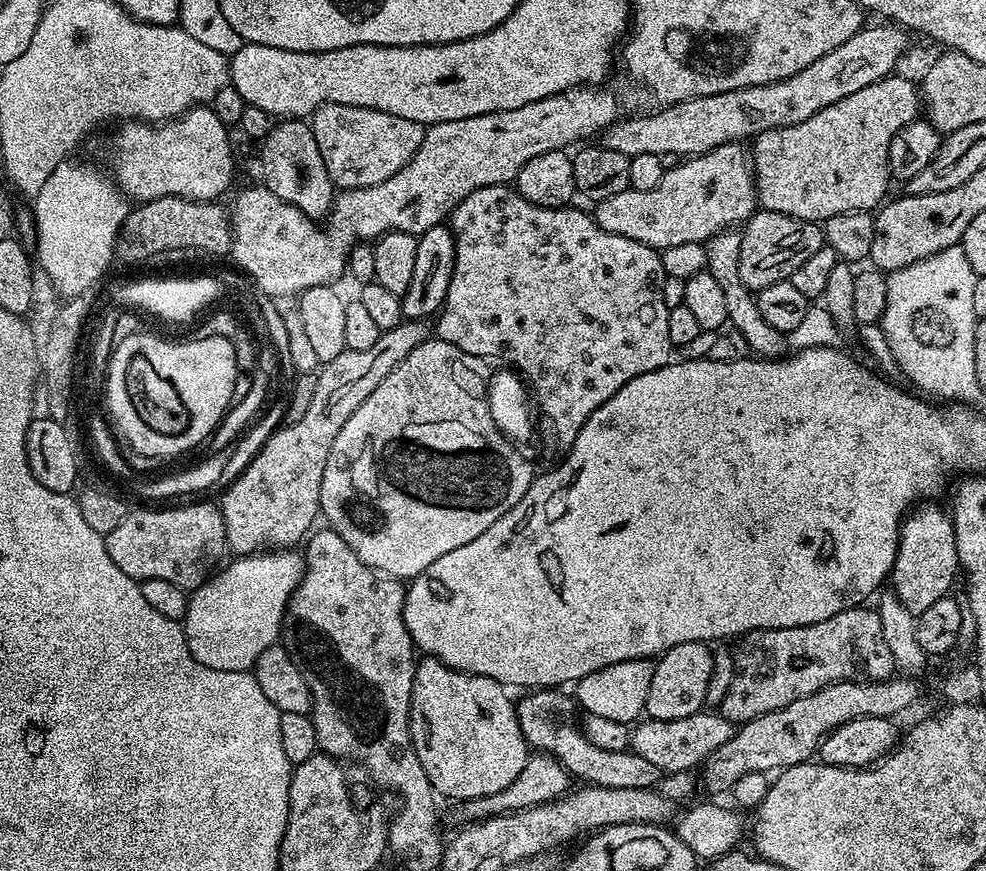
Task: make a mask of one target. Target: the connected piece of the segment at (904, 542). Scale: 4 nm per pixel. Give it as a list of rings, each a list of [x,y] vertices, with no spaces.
[[[920,512],[917,516],[909,515],[903,521],[900,530],[900,547],[896,549],[896,564],[892,568],[890,577],[891,591],[902,602],[902,606],[914,617],[922,614],[922,610],[928,609],[938,598],[949,595],[953,591],[952,583],[957,583],[960,572],[960,559],[958,558],[958,546],[956,545],[956,528],[952,524],[951,515],[939,516],[936,512]]]

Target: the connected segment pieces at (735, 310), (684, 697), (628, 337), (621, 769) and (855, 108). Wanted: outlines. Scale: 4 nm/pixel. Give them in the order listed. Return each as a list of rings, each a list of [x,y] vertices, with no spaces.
[[[732,230],[717,232],[711,240],[707,241],[706,251],[708,263],[706,270],[722,286],[722,295],[726,297],[726,310],[728,311],[728,324],[736,327],[744,335],[744,340],[753,348],[755,355],[760,358],[780,358],[785,355],[785,333],[774,330],[762,313],[758,311],[756,297],[750,289],[744,285],[742,278],[738,278],[738,250],[740,249],[740,236]]]
[[[695,640],[682,642],[666,650],[655,661],[650,678],[649,694],[645,700],[644,712],[654,720],[677,720],[701,711],[705,707],[706,686],[710,686],[713,649],[707,643]]]
[[[508,186],[495,188],[479,188],[474,190],[461,204],[456,205],[450,213],[450,227],[453,236],[456,237],[456,265],[450,282],[450,290],[444,299],[444,307],[438,313],[435,321],[435,335],[445,340],[450,346],[462,350],[471,356],[487,358],[493,362],[505,360],[505,365],[511,366],[526,381],[534,404],[544,411],[543,419],[556,427],[560,440],[564,446],[571,446],[578,430],[618,391],[630,378],[638,378],[638,374],[646,374],[650,370],[658,370],[664,364],[669,363],[674,345],[670,342],[670,330],[666,330],[668,321],[668,307],[660,293],[660,286],[664,283],[666,275],[662,263],[662,256],[657,249],[649,244],[634,242],[630,238],[622,238],[618,234],[610,234],[602,230],[591,215],[579,212],[576,206],[562,208],[543,208],[537,204],[531,204],[526,198],[522,198],[519,192]]]
[[[536,690],[523,695],[526,697],[517,701],[516,716],[519,718],[520,729],[529,747],[549,752],[563,765],[569,775],[574,774],[586,784],[612,789],[644,789],[653,788],[658,784],[662,773],[652,762],[631,751],[602,750],[584,737],[581,731],[560,724],[558,712],[552,706],[553,695],[555,693],[550,690]]]
[[[893,74],[876,80],[870,86],[818,110],[806,118],[806,122],[756,133],[751,141],[750,167],[754,173],[759,207],[765,212],[781,212],[796,220],[809,222],[823,222],[843,212],[875,209],[885,199],[883,196],[890,185],[890,142],[894,134],[902,131],[922,112],[922,96],[917,85],[915,88],[906,77],[900,75]]]

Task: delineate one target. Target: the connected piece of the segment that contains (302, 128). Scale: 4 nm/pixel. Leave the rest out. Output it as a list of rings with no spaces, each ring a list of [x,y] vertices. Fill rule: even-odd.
[[[284,118],[270,130],[270,134],[259,145],[260,164],[264,167],[266,187],[287,204],[294,205],[306,215],[320,218],[334,203],[334,185],[322,162],[318,142],[314,142],[311,123],[300,118]]]

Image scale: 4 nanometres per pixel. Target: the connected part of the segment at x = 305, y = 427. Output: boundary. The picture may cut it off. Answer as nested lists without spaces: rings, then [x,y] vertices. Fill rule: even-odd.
[[[405,319],[398,326],[394,326],[390,330],[386,330],[380,334],[378,342],[374,342],[374,346],[369,346],[367,350],[346,350],[342,354],[338,354],[338,358],[334,358],[334,362],[323,365],[319,369],[318,375],[316,376],[316,389],[314,390],[314,398],[310,402],[310,406],[306,410],[306,414],[302,414],[302,418],[298,418],[298,422],[293,424],[285,423],[284,428],[280,428],[264,445],[260,448],[260,453],[249,462],[244,468],[244,473],[229,486],[224,492],[224,497],[218,500],[218,507],[220,513],[224,516],[224,539],[227,547],[232,548],[236,551],[236,554],[240,556],[250,556],[253,554],[259,554],[265,550],[288,550],[296,543],[303,541],[305,537],[313,531],[316,516],[318,520],[318,513],[320,512],[320,491],[322,490],[323,474],[326,470],[326,462],[330,458],[330,450],[334,446],[334,438],[338,438],[338,434],[342,430],[342,426],[346,426],[346,418],[350,418],[350,414],[354,414],[354,410],[358,410],[358,406],[362,406],[362,402],[366,402],[366,398],[370,398],[370,394],[374,394],[374,390],[378,390],[378,386],[382,382],[382,378],[386,378],[386,374],[390,374],[394,371],[397,366],[404,361],[410,354],[410,350],[414,350],[418,345],[425,343],[429,339],[430,332],[426,329],[424,320],[409,320]]]

